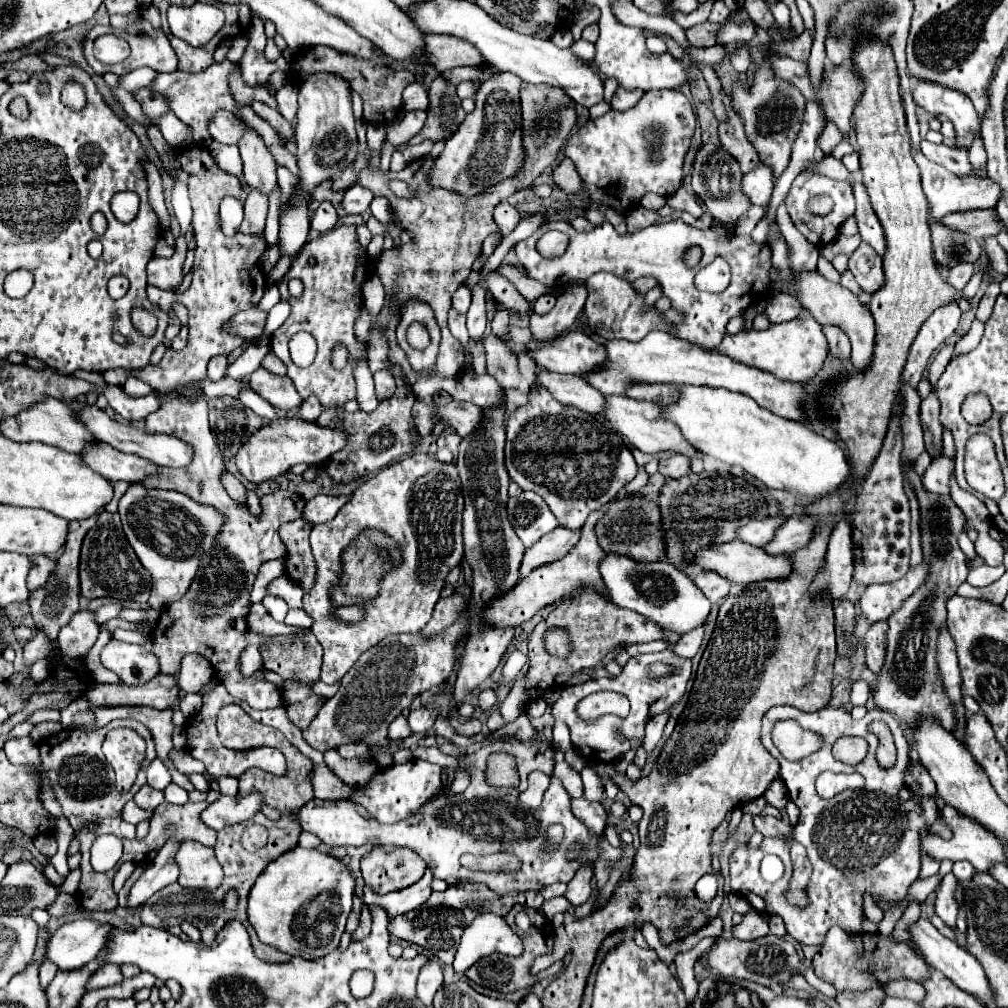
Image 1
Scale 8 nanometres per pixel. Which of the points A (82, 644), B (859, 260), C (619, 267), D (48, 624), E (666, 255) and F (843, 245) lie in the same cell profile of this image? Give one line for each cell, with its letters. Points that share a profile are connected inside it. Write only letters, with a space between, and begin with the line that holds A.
A
B
C E
D
F

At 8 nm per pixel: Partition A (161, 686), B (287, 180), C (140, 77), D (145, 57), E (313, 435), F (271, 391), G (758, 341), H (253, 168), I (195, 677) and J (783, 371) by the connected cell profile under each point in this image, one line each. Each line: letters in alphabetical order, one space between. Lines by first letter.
A
B
C
D
E
F
G J
H
I

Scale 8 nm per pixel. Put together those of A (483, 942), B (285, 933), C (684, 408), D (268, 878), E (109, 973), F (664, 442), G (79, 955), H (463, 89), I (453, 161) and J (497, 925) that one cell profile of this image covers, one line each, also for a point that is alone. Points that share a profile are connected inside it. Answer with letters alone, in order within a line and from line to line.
A J
B D
C
E
F
G
H
I

